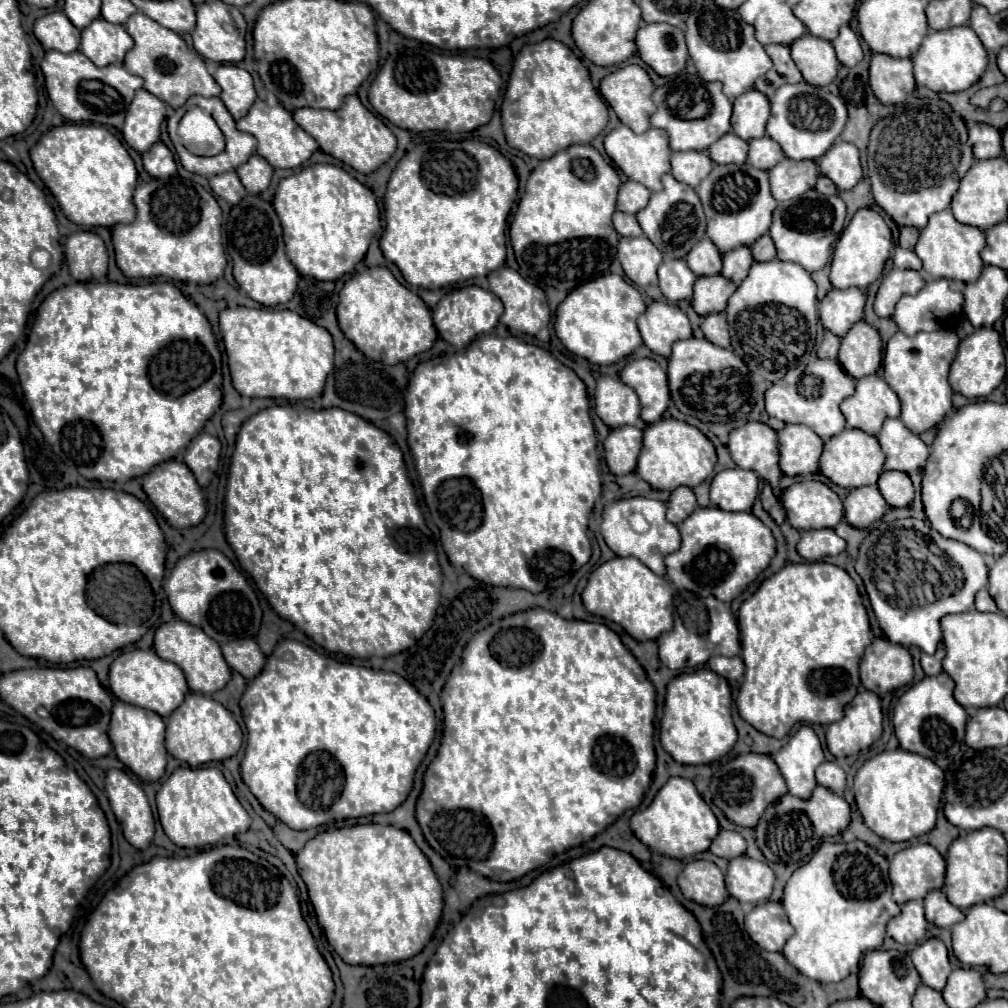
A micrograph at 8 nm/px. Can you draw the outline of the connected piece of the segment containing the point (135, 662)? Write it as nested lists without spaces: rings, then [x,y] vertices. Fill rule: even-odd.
[[[136,648],[130,652],[122,652],[112,662],[110,690],[118,700],[152,710],[164,718],[164,716],[170,716],[182,704],[182,700],[188,692],[188,686],[186,686],[184,672],[176,664],[162,660],[160,656],[156,656],[154,650],[138,650]]]

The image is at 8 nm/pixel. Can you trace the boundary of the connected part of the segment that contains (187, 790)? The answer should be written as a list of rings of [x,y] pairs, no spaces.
[[[176,768],[170,778],[162,784],[162,788],[156,794],[156,808],[160,824],[166,832],[166,836],[180,848],[196,848],[206,844],[216,844],[224,836],[234,836],[240,832],[246,832],[250,828],[250,816],[234,796],[230,784],[226,782],[224,774],[218,768]]]

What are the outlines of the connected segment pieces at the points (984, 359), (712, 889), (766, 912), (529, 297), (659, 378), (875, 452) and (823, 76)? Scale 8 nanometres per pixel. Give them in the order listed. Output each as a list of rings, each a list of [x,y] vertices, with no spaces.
[[[978,328],[974,334],[966,336],[960,346],[958,354],[950,366],[950,386],[954,392],[960,392],[966,398],[984,398],[988,396],[1002,380],[1006,374],[1004,366],[1004,348],[1000,342],[1000,334],[994,328]]]
[[[706,860],[688,862],[678,876],[678,886],[688,900],[710,908],[720,906],[728,898],[724,874],[714,862]]]
[[[762,902],[754,906],[744,920],[748,936],[764,950],[782,952],[786,940],[792,936],[794,928],[788,922],[784,906],[780,902]]]
[[[502,266],[496,272],[490,272],[488,274],[488,288],[504,304],[504,314],[500,318],[500,324],[504,324],[508,330],[518,330],[522,334],[534,336],[538,330],[548,326],[548,322],[550,322],[550,308],[548,308],[548,302],[546,302],[546,294],[538,286],[526,282],[516,270],[512,270],[508,266]]]
[[[650,358],[632,360],[620,372],[620,380],[628,384],[640,398],[640,418],[646,424],[658,422],[670,402],[666,372]]]
[[[846,428],[838,436],[830,438],[824,444],[824,452],[820,456],[820,472],[826,478],[830,478],[836,486],[848,490],[876,484],[878,476],[882,474],[882,466],[884,466],[884,452],[880,452],[878,440],[856,428]]]
[[[806,34],[798,38],[790,50],[794,64],[808,84],[828,86],[836,78],[840,62],[836,60],[836,52],[828,40]]]

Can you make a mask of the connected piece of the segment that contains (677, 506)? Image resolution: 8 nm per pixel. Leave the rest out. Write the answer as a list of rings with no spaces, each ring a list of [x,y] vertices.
[[[680,486],[680,488],[672,490],[672,494],[670,494],[668,502],[666,502],[666,508],[668,508],[666,510],[666,520],[678,526],[694,512],[696,496],[694,496],[694,492],[690,488]]]

